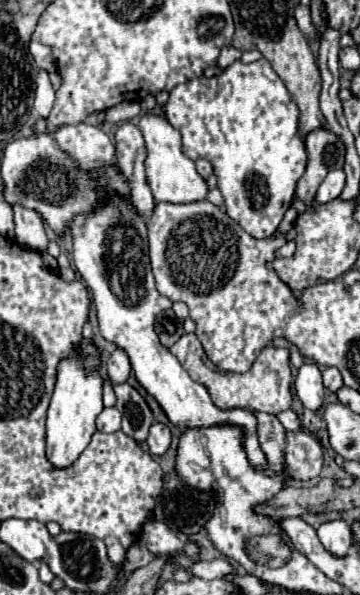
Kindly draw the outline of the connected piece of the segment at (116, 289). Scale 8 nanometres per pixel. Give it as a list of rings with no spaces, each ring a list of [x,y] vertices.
[[[112,199],[108,207],[102,207],[92,217],[76,217],[70,229],[74,237],[74,265],[88,289],[92,291],[92,299],[98,313],[100,333],[106,341],[124,349],[136,381],[152,395],[158,405],[164,409],[170,423],[178,429],[206,429],[214,425],[236,425],[244,429],[244,451],[248,463],[264,473],[274,475],[270,469],[266,455],[258,443],[258,419],[252,411],[246,409],[220,409],[212,403],[204,385],[190,379],[190,375],[182,369],[178,359],[160,345],[158,335],[154,333],[154,319],[160,311],[170,309],[172,301],[162,297],[156,291],[154,275],[148,259],[148,237],[146,223],[124,199]]]

